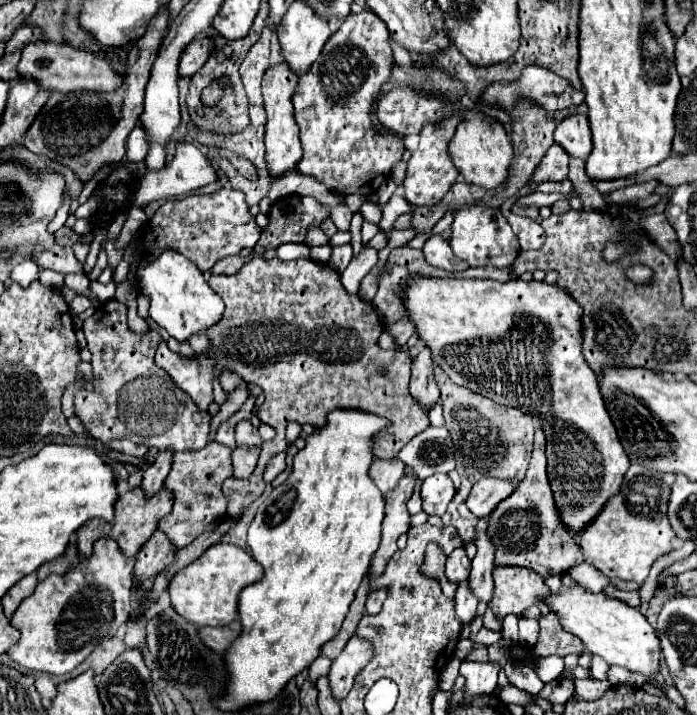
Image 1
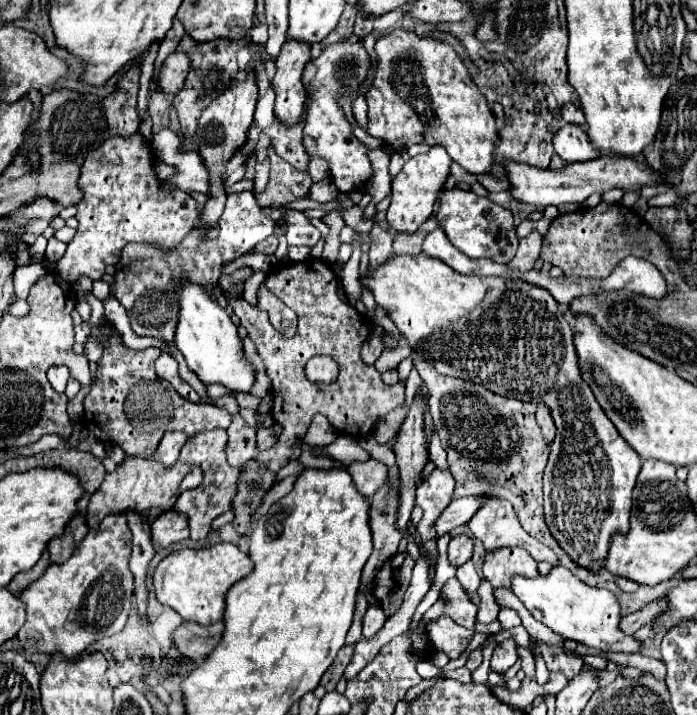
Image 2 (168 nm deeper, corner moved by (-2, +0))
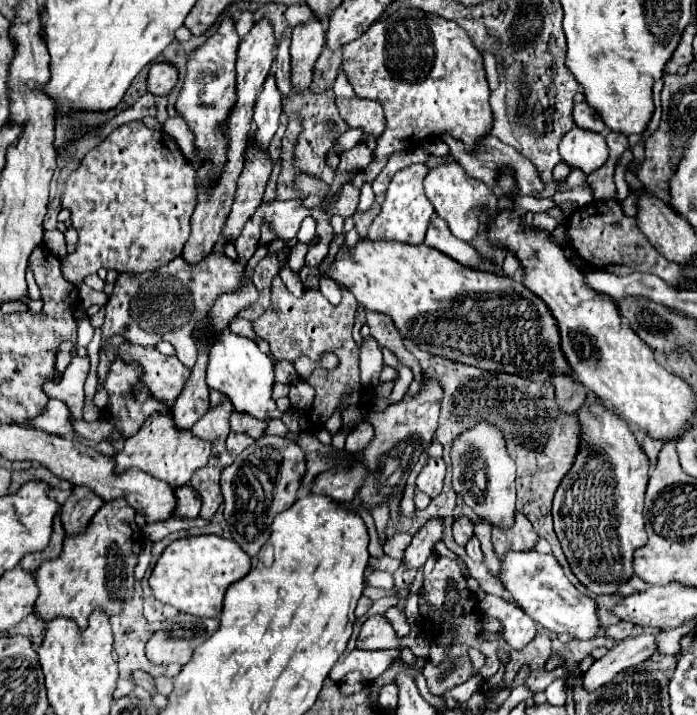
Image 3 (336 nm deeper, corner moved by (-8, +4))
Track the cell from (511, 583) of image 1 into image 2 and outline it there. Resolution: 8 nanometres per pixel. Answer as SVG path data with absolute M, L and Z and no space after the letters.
M520 546L516 548L498 548L496 552L486 552L484 558L484 576L494 588L510 588L512 574L536 576L536 560Z

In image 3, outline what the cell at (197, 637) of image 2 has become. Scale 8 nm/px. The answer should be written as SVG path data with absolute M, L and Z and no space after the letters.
M178 614L172 620L162 624L162 630L154 632L150 642L146 644L146 656L154 664L188 664L192 660L194 650L204 644L220 626L216 618L198 618L190 614Z

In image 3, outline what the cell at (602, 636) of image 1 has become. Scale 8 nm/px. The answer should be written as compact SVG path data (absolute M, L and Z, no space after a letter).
M510 552L502 560L500 572L504 588L512 594L516 604L540 626L554 634L570 634L578 640L592 640L596 638L602 624L598 620L598 602L580 594L566 574L558 560L552 554L538 554L538 552Z

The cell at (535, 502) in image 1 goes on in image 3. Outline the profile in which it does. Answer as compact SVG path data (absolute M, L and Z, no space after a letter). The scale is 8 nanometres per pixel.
M558 376L554 378L554 402L562 412L574 412L586 398L586 388L574 378Z

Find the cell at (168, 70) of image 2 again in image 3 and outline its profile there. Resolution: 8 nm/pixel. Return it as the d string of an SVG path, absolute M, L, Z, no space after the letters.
M168 62L152 64L148 74L148 92L152 92L154 96L168 96L170 90L176 86L176 82L178 82L178 70L174 64Z

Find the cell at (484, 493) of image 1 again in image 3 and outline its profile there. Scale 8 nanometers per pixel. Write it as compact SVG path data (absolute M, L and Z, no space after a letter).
M430 518L412 538L412 544L406 548L404 560L410 568L422 568L428 556L432 554L434 546L442 542L444 536L444 522L442 518Z

